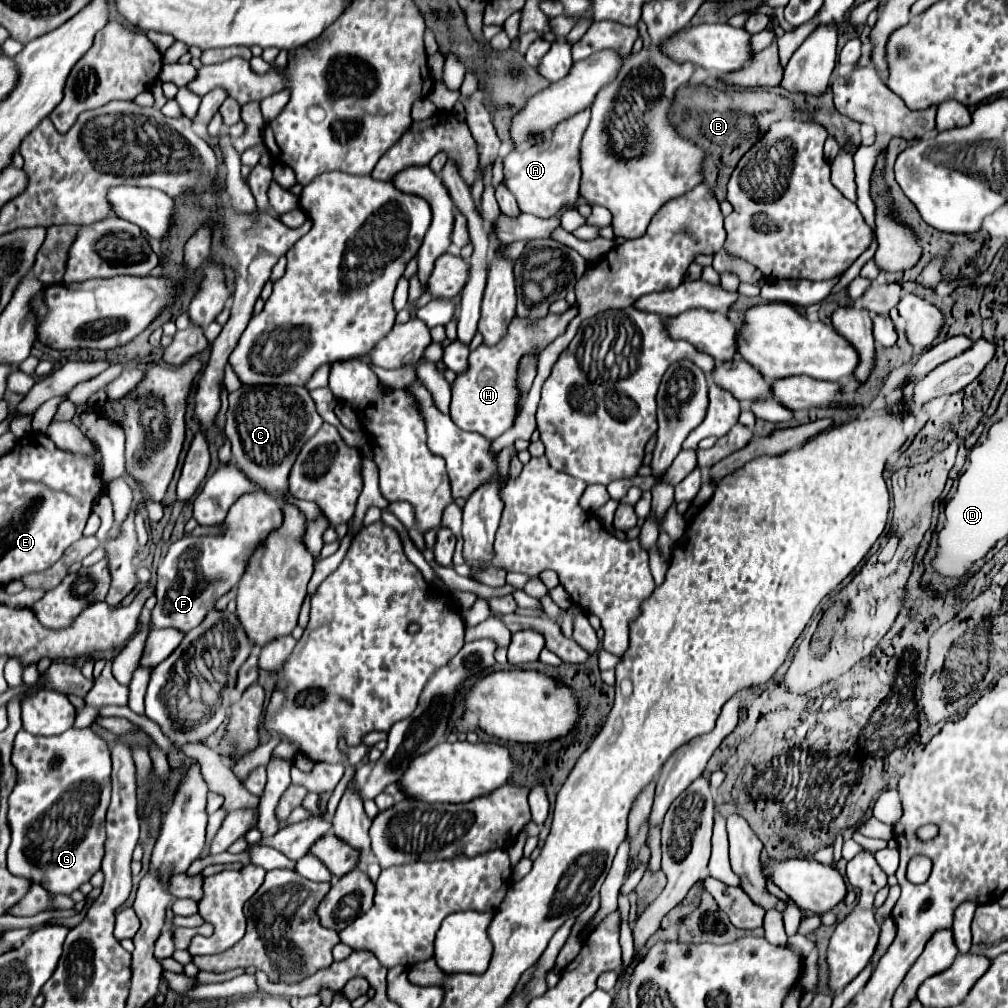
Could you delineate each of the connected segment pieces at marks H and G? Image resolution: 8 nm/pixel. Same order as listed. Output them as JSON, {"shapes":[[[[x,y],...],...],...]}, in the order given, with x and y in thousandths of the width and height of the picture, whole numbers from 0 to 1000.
{"shapes":[[[[564,305],[561,311],[543,313],[533,318],[509,314],[501,334],[493,342],[477,340],[465,350],[465,364],[453,370],[447,380],[447,416],[459,428],[471,428],[483,436],[493,436],[511,418],[517,388],[513,384],[513,366],[521,352],[537,350],[547,338],[561,330],[564,318],[572,313],[572,305]]],[[[88,721],[68,723],[63,729],[55,731],[33,731],[21,723],[15,731],[11,755],[17,763],[17,779],[9,789],[9,864],[17,870],[29,872],[31,876],[39,876],[49,888],[68,888],[100,862],[104,836],[104,805],[110,791],[108,741]]]]}

